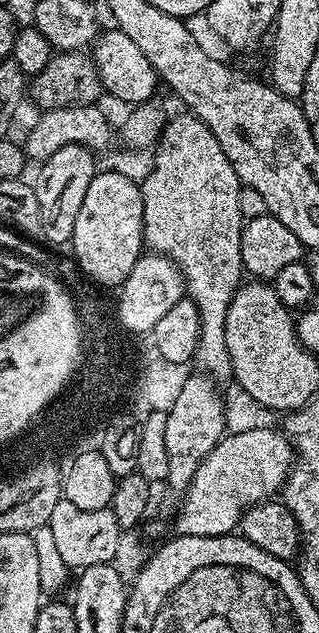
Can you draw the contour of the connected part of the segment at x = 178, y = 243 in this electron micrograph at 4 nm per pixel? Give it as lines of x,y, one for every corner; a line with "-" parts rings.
191,113
183,114
176,116
174,120
171,118
162,128
160,142
154,151
154,163
151,165
151,173
148,174
146,180
140,183
142,200
144,201
144,233
142,234
142,241
153,254
170,256
171,261
182,272
182,278
186,281
186,295
194,302
196,309
200,313
202,318
202,336
193,358
193,362
195,364
198,363
197,370
209,375
215,381
221,381
221,379
229,380
231,378
232,361
228,357
228,345
224,341
224,321
228,317
228,305
232,305
234,292
238,290
244,279
242,258
240,257
240,237
242,236
242,224
244,222
240,213
240,189
243,185
239,182
236,170
229,164
228,157
224,155
224,150
221,149
220,143
213,136
212,130
208,125

